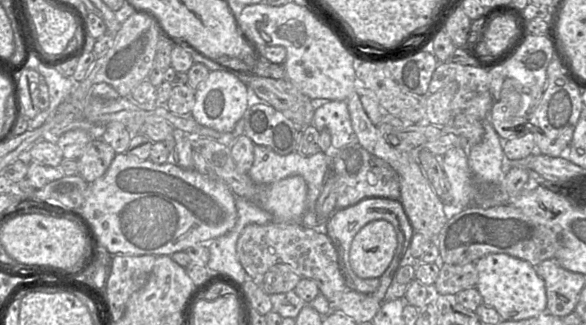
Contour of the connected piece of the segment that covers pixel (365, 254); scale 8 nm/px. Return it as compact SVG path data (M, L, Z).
M384 220L366 224L354 237L349 261L354 273L362 279L382 276L390 266L397 249L394 226Z

